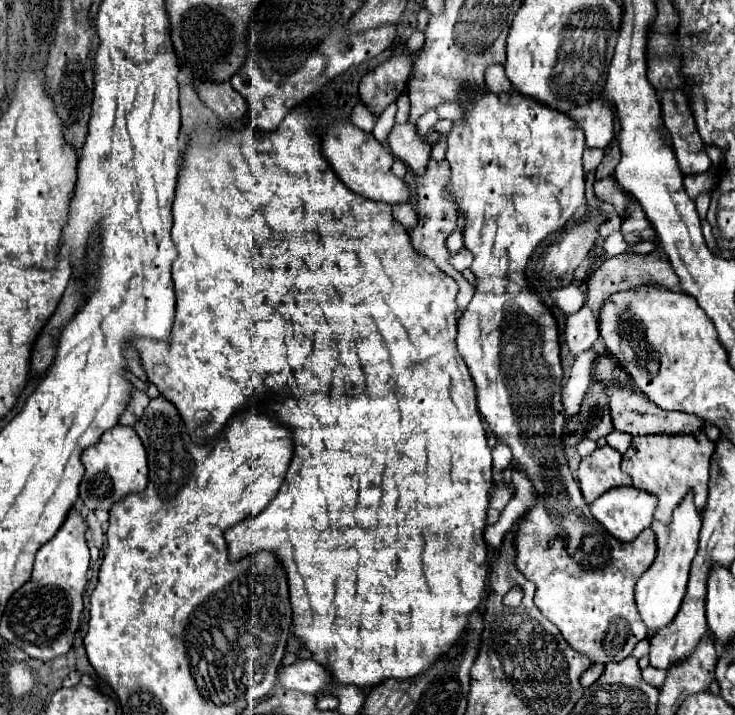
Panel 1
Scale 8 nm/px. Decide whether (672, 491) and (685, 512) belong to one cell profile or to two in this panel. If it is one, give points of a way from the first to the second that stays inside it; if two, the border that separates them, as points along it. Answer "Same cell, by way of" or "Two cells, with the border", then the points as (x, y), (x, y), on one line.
Two cells, with the border (654, 519), (666, 525), (671, 523), (673, 510), (681, 503), (686, 493), (694, 494), (696, 509), (701, 512)

